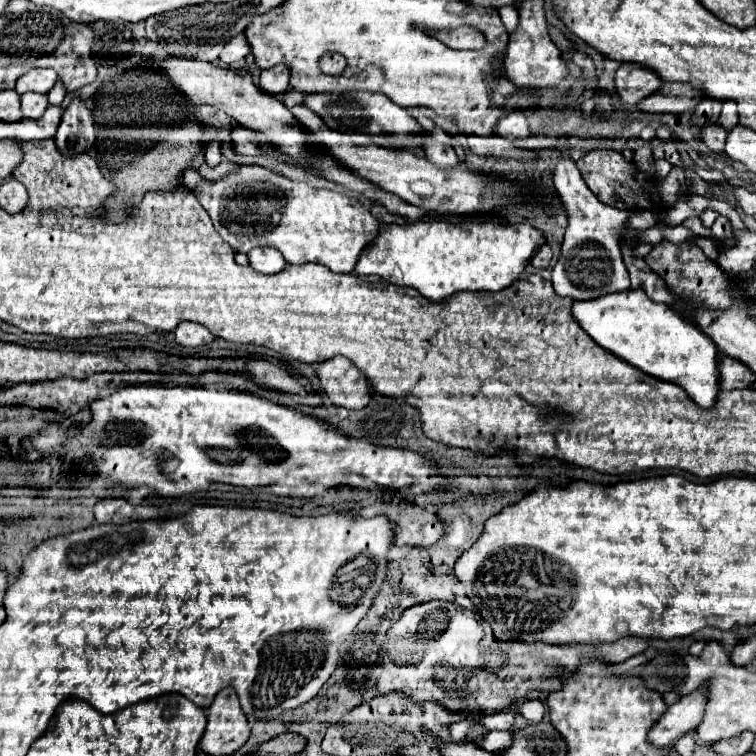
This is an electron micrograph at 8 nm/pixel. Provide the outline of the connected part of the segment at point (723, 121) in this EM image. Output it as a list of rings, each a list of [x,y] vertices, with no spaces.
[[[732,100],[724,102],[722,114],[720,114],[720,118],[716,120],[716,124],[718,124],[718,126],[722,126],[722,128],[726,128],[728,132],[738,124],[738,112],[736,112],[736,104],[734,104]]]

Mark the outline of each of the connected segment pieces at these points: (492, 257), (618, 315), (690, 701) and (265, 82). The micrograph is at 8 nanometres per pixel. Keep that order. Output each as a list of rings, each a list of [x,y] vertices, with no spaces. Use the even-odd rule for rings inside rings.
[[[418,220],[408,224],[384,226],[382,232],[374,238],[374,248],[368,246],[358,258],[354,272],[358,276],[376,274],[396,286],[410,286],[418,290],[426,300],[446,300],[460,290],[484,290],[498,292],[514,284],[524,268],[528,266],[532,254],[546,244],[546,238],[540,230],[530,224],[494,224],[494,222],[446,222],[446,220]]]
[[[626,290],[586,302],[574,300],[572,316],[596,344],[616,358],[630,362],[656,380],[684,388],[684,392],[702,408],[712,408],[716,404],[716,394],[720,390],[718,348],[706,334],[666,304],[650,300],[642,290]]]
[[[702,690],[692,692],[690,696],[680,698],[680,702],[668,706],[666,712],[654,724],[654,728],[650,728],[648,732],[650,744],[654,744],[656,748],[666,748],[680,736],[692,732],[704,716],[704,706],[706,696]]]
[[[278,64],[278,66],[272,66],[268,70],[262,70],[260,72],[260,90],[270,94],[270,96],[278,96],[278,94],[284,94],[286,88],[288,88],[288,80],[290,80],[290,72],[284,64]]]

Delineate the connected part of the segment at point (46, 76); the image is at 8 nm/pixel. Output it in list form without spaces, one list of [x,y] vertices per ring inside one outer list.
[[[32,70],[28,74],[24,74],[18,84],[16,84],[16,92],[18,94],[26,94],[26,92],[38,92],[38,94],[48,94],[50,88],[58,82],[58,74],[54,70]]]

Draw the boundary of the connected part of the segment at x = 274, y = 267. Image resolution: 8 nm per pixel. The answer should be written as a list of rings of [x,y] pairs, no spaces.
[[[254,248],[248,252],[248,262],[256,272],[262,274],[276,274],[286,266],[282,254],[278,254],[276,248]]]

